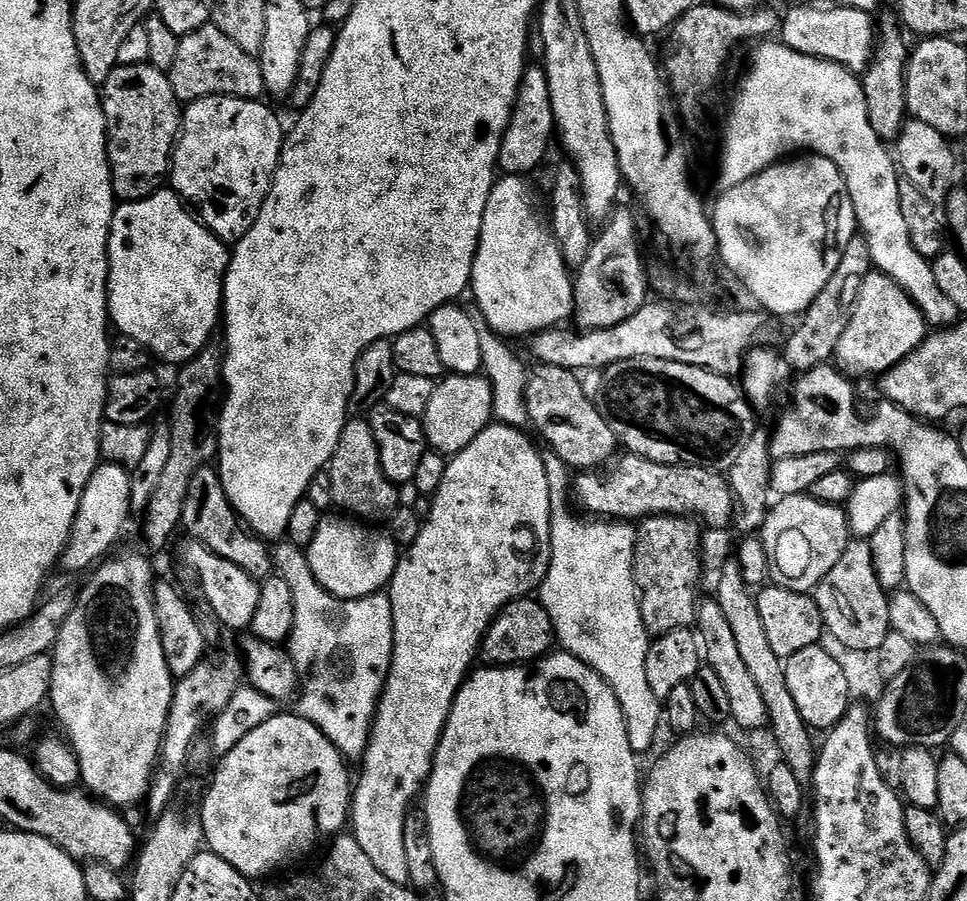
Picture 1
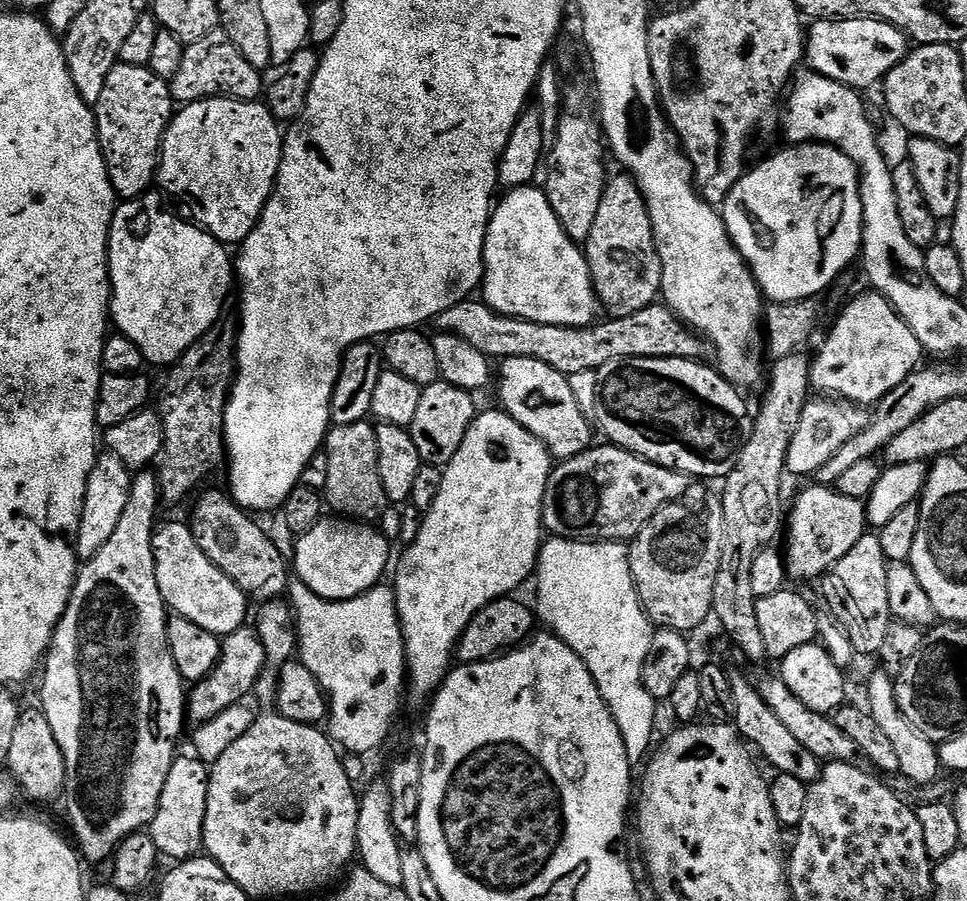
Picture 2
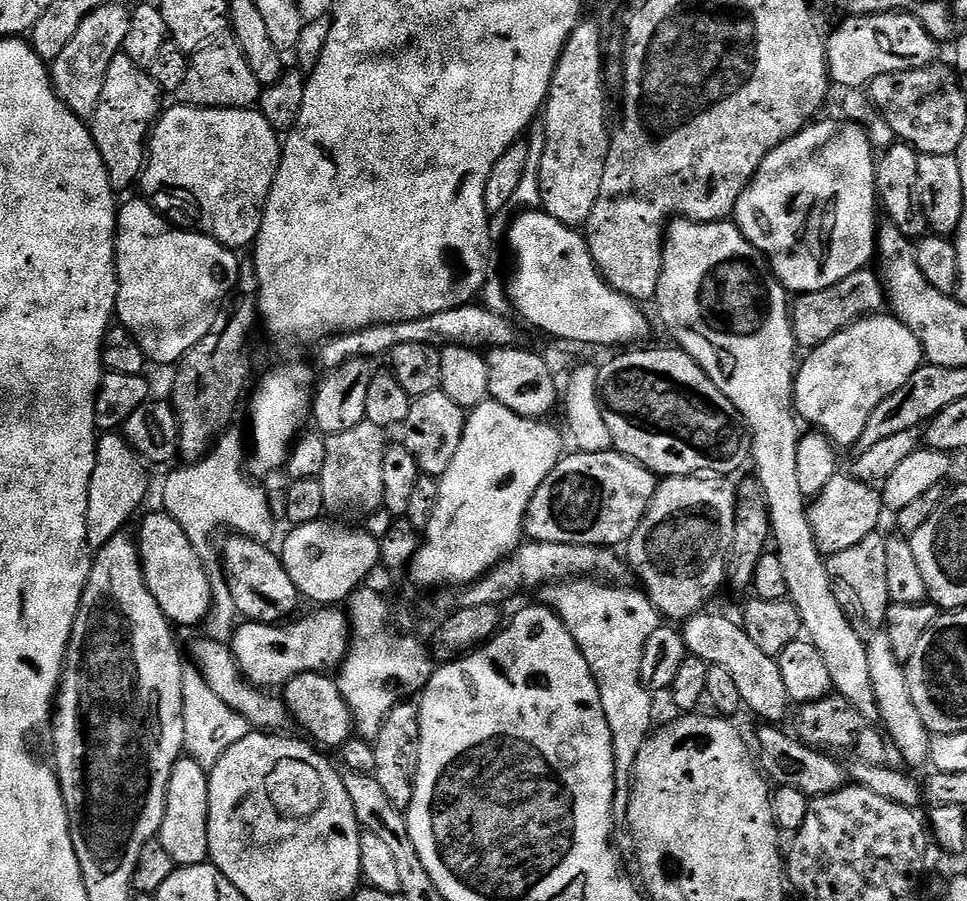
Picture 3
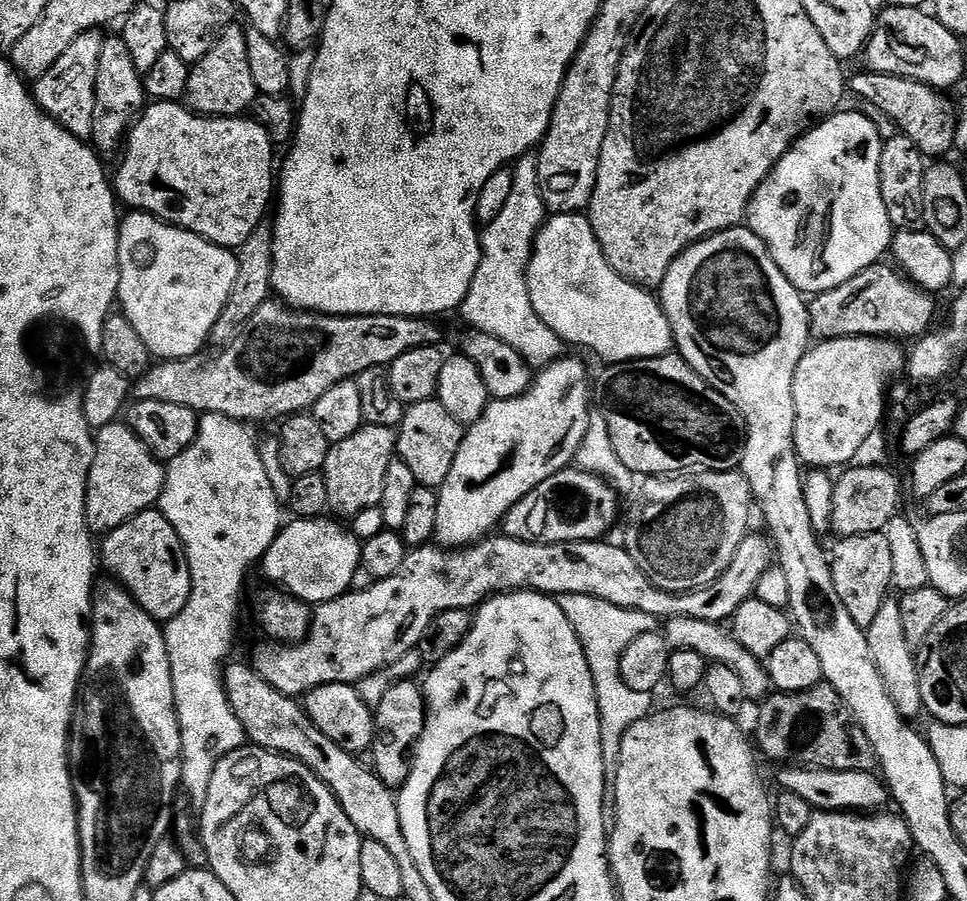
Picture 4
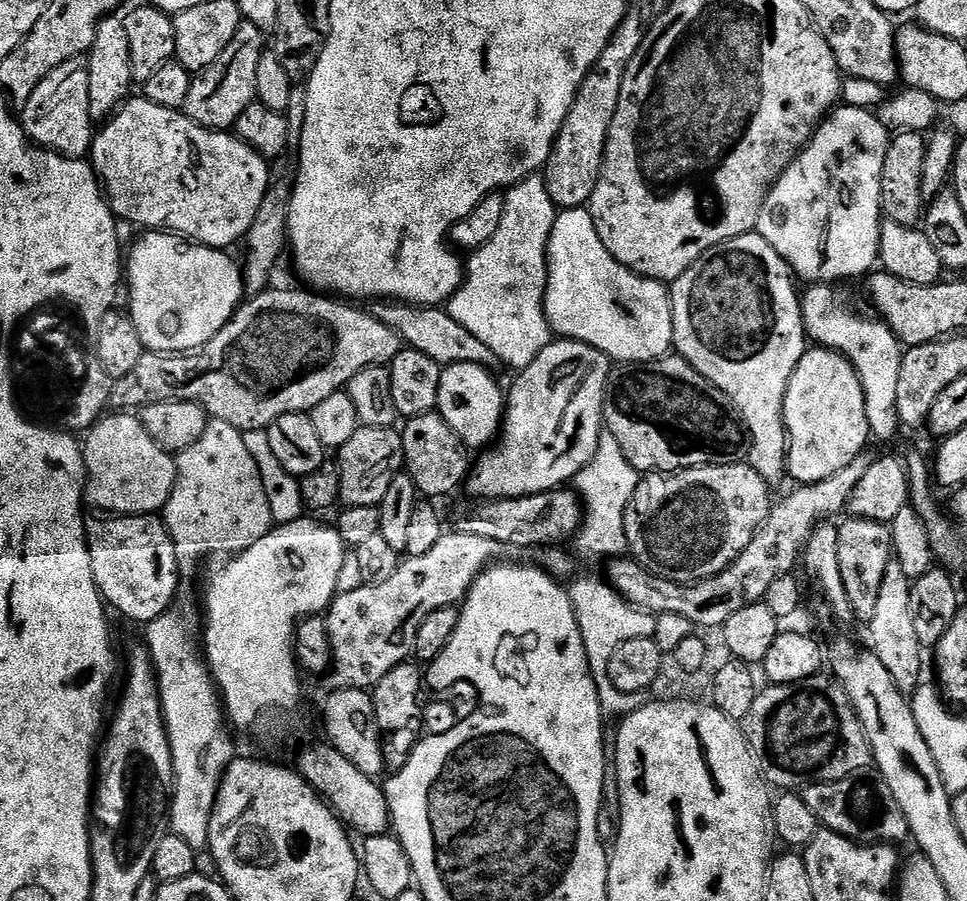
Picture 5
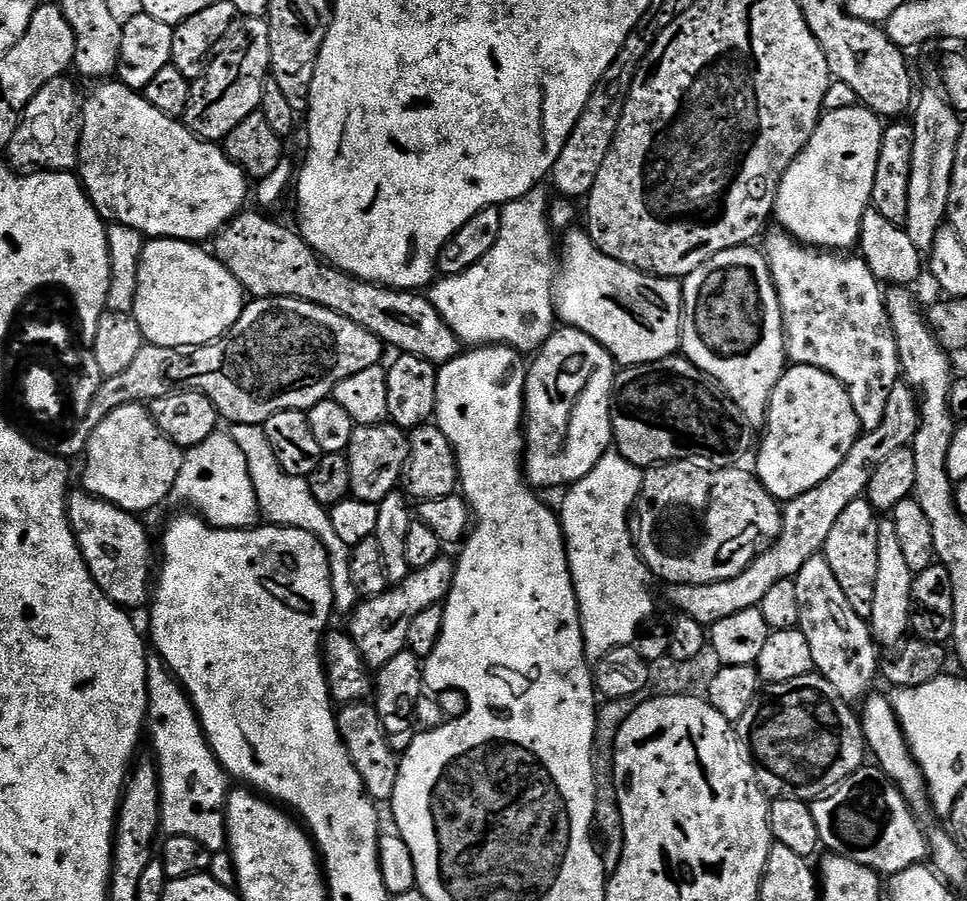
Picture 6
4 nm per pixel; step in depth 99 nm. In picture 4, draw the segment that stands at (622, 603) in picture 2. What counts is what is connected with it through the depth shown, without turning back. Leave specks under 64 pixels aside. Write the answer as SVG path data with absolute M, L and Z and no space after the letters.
M561 596L559 602L562 614L570 618L570 626L574 626L574 634L578 634L578 642L582 642L582 650L594 678L594 694L598 698L602 730L604 774L605 777L614 778L618 774L626 730L630 730L634 722L642 722L642 718L653 711L650 692L630 690L630 686L626 686L622 678L622 656L626 654L626 648L630 646L630 642L634 642L634 638L642 638L642 634L657 631L658 622L650 614L638 614L634 610L602 602L593 596Z

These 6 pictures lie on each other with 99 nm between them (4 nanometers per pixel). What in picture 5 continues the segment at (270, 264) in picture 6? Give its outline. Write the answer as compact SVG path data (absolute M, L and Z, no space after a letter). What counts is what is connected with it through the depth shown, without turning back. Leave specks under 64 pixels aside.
M376 302L371 305L372 315L380 319L394 334L398 334L407 347L434 358L441 366L449 364L480 364L491 369L497 363L494 350L485 346L466 326L458 326L447 310L440 306L417 306L403 302Z

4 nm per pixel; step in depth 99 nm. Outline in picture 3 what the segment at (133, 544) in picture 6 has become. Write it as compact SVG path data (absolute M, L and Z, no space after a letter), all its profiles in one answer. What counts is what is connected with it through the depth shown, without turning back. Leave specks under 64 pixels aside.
M163 510L152 512L140 524L138 547L144 581L164 617L173 625L181 624L184 628L191 624L203 625L212 611L212 581L209 569L204 569L200 561L201 553L192 547L182 526Z

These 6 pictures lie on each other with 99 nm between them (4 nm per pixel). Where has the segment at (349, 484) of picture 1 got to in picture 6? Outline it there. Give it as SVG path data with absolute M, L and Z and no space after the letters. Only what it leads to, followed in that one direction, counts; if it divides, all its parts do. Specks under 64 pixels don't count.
M361 424L350 438L347 450L350 462L351 499L379 504L386 494L397 491L408 467L408 432L396 424Z

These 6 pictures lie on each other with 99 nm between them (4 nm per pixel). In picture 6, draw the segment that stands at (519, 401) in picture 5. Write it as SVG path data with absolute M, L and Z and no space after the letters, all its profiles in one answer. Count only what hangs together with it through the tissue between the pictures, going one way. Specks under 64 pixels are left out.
M567 326L553 331L533 360L524 382L524 474L537 490L563 489L586 478L613 447L612 387L618 365L590 334Z

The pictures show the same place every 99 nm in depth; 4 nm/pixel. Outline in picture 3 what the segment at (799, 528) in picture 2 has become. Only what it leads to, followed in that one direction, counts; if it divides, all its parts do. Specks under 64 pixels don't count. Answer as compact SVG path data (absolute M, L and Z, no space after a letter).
M838 474L830 478L830 482L826 482L824 489L811 501L808 510L810 530L818 550L829 557L842 550L850 550L850 546L858 546L862 538L881 527L880 512L882 496L873 485L855 480L851 474Z

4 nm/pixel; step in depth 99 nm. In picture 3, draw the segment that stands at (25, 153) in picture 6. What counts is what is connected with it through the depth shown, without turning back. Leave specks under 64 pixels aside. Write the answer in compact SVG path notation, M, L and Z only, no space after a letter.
M105 2L96 8L74 30L74 38L66 42L66 50L51 61L50 75L52 87L58 98L75 116L91 118L98 106L98 98L102 94L102 82L106 78L106 70L113 58L121 55L126 42L126 30L130 28L130 11L120 4Z

